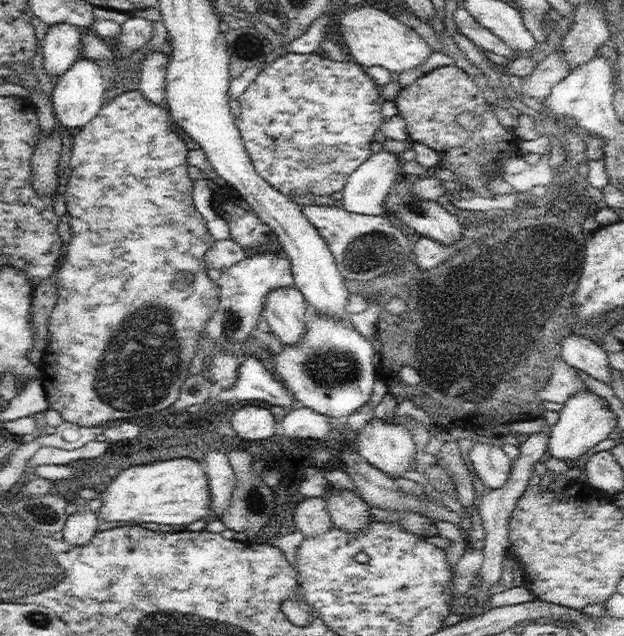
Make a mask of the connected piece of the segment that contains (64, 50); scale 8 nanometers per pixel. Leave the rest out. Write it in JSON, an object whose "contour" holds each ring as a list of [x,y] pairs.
{"contour":[[[55,23],[41,41],[47,75],[63,75],[83,57],[82,34],[75,25]]]}

